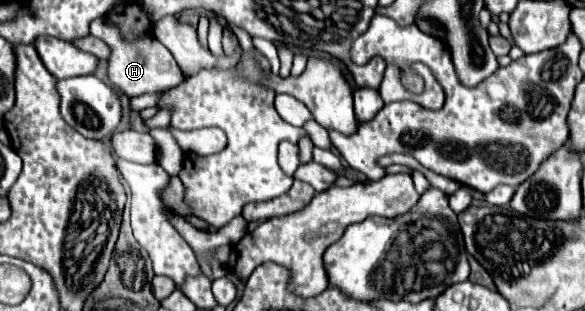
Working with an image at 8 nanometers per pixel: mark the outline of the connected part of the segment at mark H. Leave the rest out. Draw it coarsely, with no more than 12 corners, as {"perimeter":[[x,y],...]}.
{"perimeter":[[105,17],[107,77],[127,97],[177,87],[183,73],[155,37],[121,39]]}

